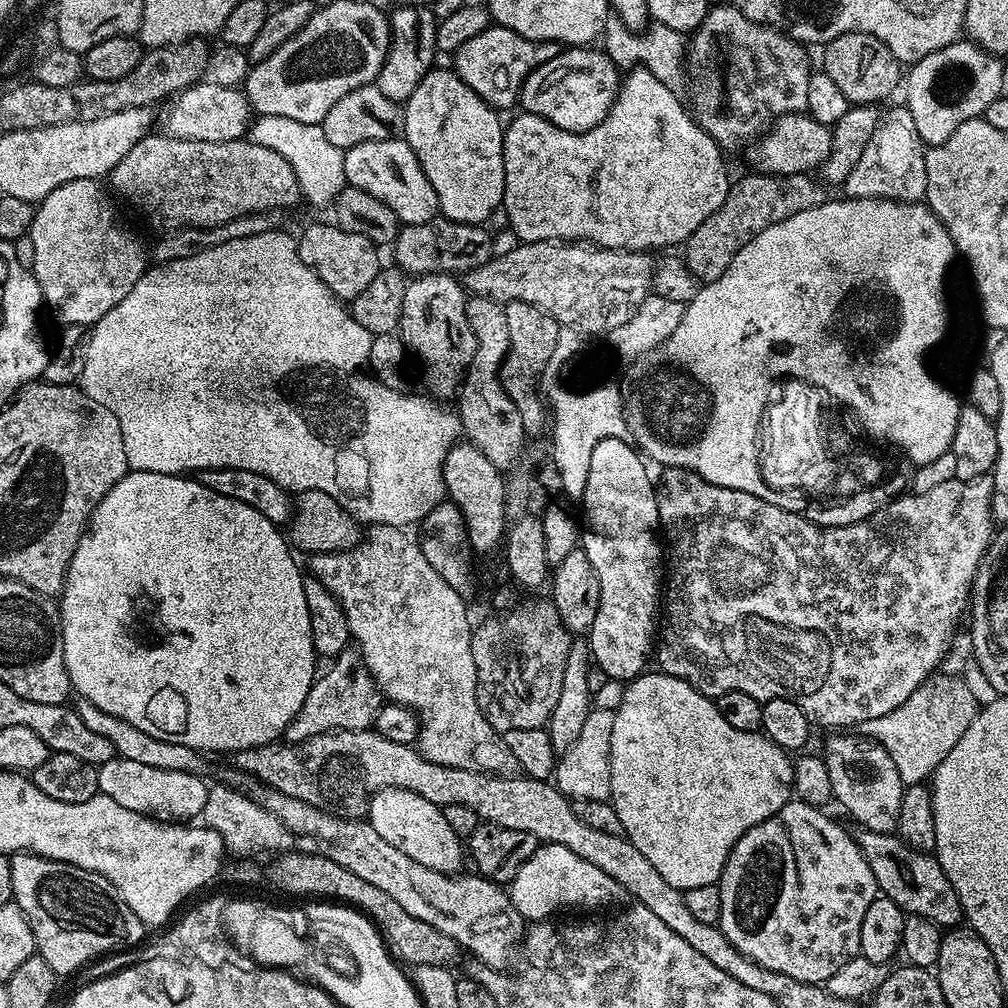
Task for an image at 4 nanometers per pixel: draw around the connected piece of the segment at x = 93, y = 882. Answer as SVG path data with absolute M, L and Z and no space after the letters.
M17 852L10 860L10 878L12 879L12 900L24 912L30 922L36 939L36 952L46 962L57 977L64 978L79 970L83 964L91 962L95 956L108 952L111 948L120 948L123 944L136 944L143 938L146 926L126 906L118 890L102 874L82 870L73 864L61 860L51 860L45 856L34 856L30 852Z

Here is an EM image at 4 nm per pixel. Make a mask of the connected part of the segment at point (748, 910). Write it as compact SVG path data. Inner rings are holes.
M789 800L766 822L758 822L738 838L718 881L722 898L718 926L728 941L766 970L778 970L778 974L787 974L798 982L821 986L860 955L862 917L878 895L874 870L856 845L855 835L826 813L801 800Z

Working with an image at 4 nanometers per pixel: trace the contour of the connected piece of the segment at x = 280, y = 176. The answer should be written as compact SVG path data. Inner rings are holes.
M167 134L142 137L131 150L114 166L110 181L153 224L163 230L177 228L217 228L239 216L276 214L279 208L288 208L301 199L300 187L294 170L282 154L266 146L253 144L241 138L230 142L202 142L179 140Z

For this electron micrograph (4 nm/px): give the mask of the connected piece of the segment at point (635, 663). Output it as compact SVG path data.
M620 436L599 441L590 456L589 478L582 499L584 512L588 515L588 528L596 535L596 541L587 545L586 551L596 570L596 577L600 579L600 605L590 629L590 656L610 680L621 682L635 680L649 667L654 652L654 637L658 632L658 609L662 604L662 540L658 535L661 526L656 501L658 488L654 480L648 477L649 465L645 457L633 448Z

